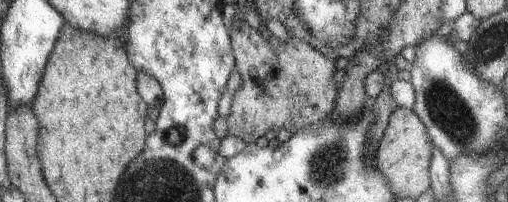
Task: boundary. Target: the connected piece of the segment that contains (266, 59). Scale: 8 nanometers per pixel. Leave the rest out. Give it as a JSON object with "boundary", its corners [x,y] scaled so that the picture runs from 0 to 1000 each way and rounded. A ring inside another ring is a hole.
{"boundary":[[[461,99],[451,193],[463,287],[461,332],[476,391],[476,416],[459,465],[449,564],[443,574],[447,649],[453,668],[482,708],[500,708],[504,683],[528,644],[545,653],[551,634],[561,634],[577,658],[606,619],[628,619],[654,579],[665,441],[657,436],[654,406],[654,376],[663,342],[652,287],[579,178],[567,173],[563,198],[555,203],[528,168],[518,139],[502,153],[482,104]]]}

